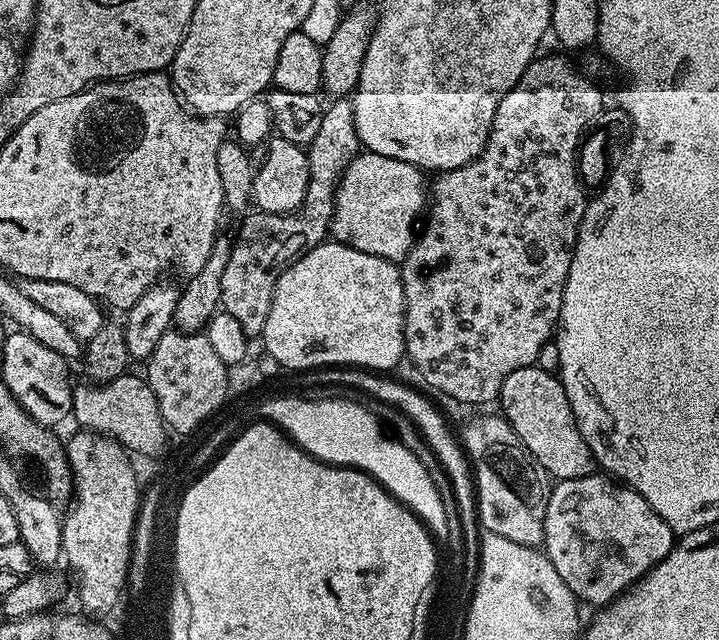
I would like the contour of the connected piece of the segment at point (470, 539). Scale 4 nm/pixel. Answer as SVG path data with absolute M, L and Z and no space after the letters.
M341 366L339 368L318 368L299 373L298 380L304 390L312 387L330 386L350 387L358 390L378 402L384 402L387 406L392 406L414 424L420 432L420 436L433 451L434 457L446 472L453 487L454 500L457 502L458 518L461 519L462 542L464 543L464 557L462 568L464 576L468 582L475 581L480 575L480 538L482 529L480 527L480 511L476 505L476 476L472 473L472 463L468 460L468 455L464 452L464 446L460 443L459 435L448 425L448 420L419 392L416 388L411 388L408 384L403 384L400 380L395 380L395 375L381 374L366 368L349 368Z

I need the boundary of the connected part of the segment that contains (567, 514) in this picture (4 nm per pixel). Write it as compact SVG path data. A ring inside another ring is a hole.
M593 474L559 481L548 499L542 551L554 570L558 570L562 582L566 582L566 586L570 586L573 594L585 605L612 603L620 593L628 591L650 569L656 567L658 561L666 558L673 543L672 527L633 488L607 475Z

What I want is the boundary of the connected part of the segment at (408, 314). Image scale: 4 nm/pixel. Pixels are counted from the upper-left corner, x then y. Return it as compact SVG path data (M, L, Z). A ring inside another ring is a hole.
M543 56L532 61L522 78L518 78L514 90L510 90L510 94L506 94L506 98L498 102L488 141L478 158L461 168L441 172L435 177L433 184L431 181L430 207L427 209L426 219L408 256L399 265L404 291L404 355L407 363L410 362L416 367L417 374L434 391L441 392L460 404L488 404L491 400L493 403L499 397L502 382L506 382L509 374L514 374L514 370L535 365L538 350L542 350L542 346L546 346L553 339L560 322L572 249L576 247L576 236L580 233L580 223L586 207L586 192L576 171L576 153L588 125L605 111L606 103L604 104L604 96L600 93L599 86L594 81L587 80L566 57Z

